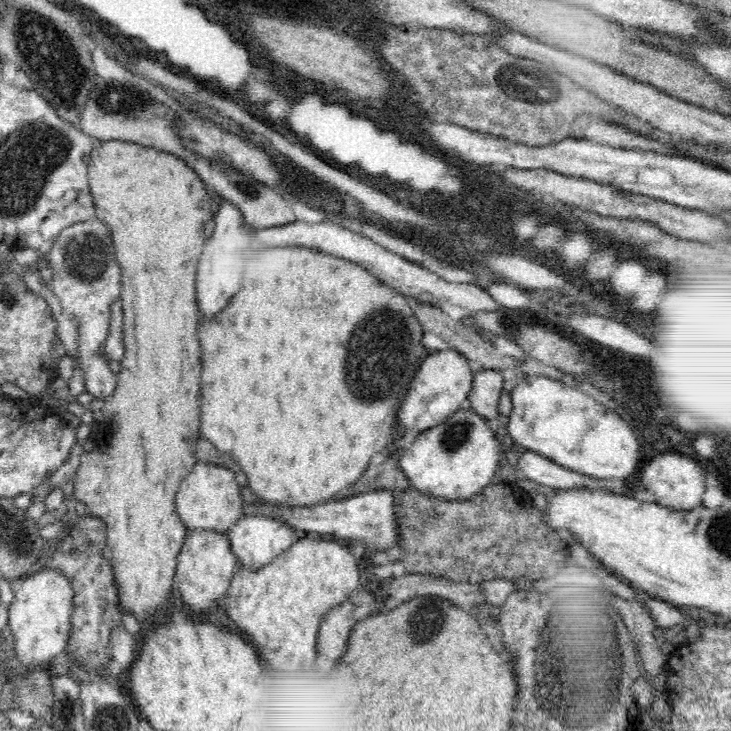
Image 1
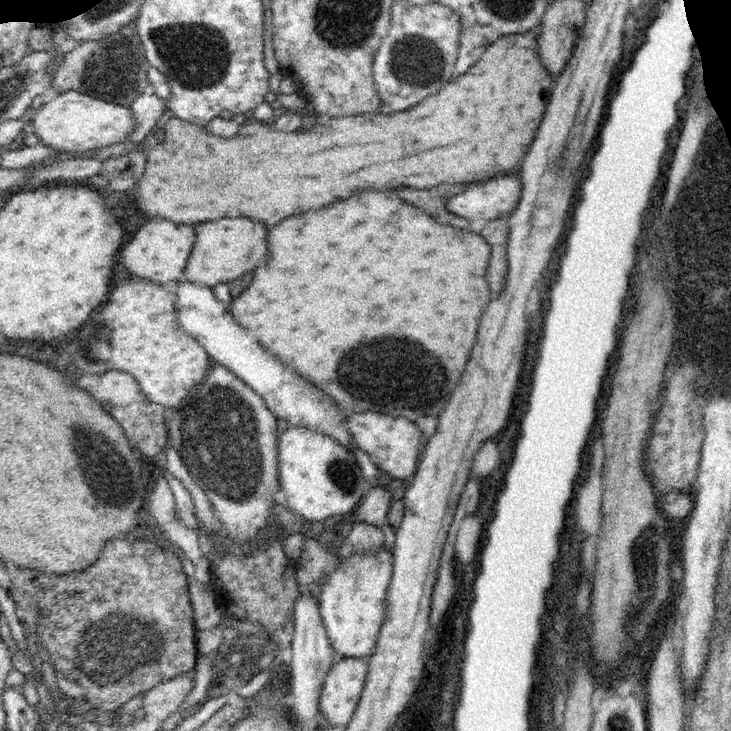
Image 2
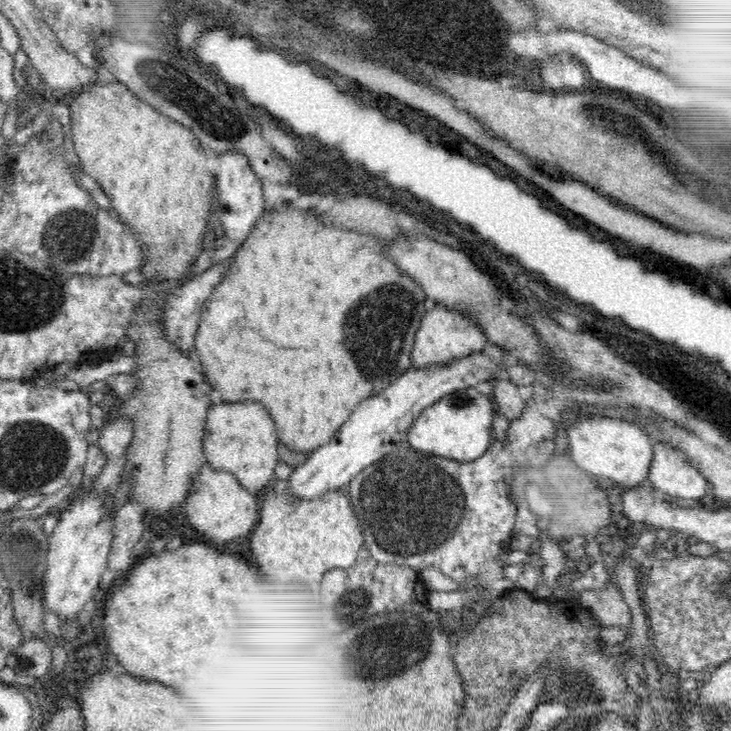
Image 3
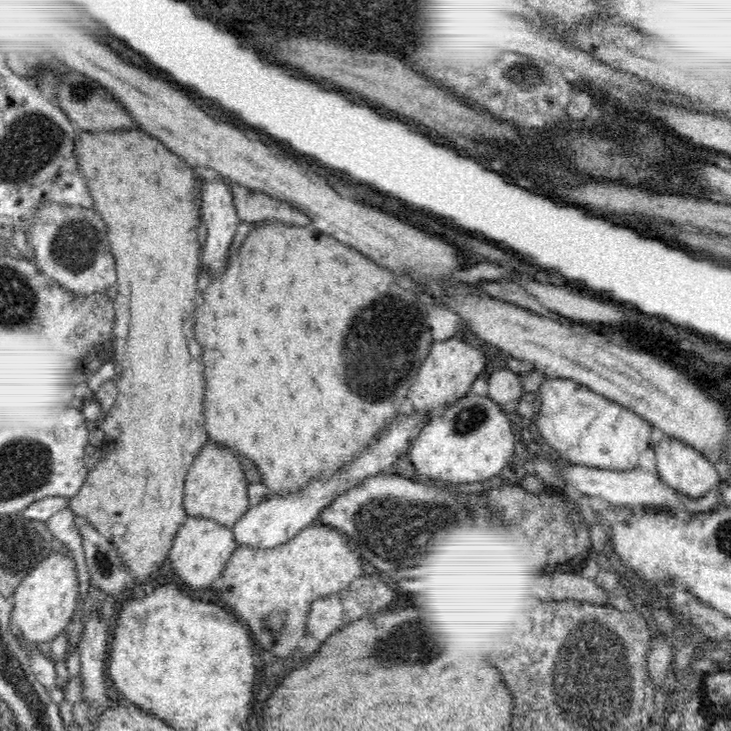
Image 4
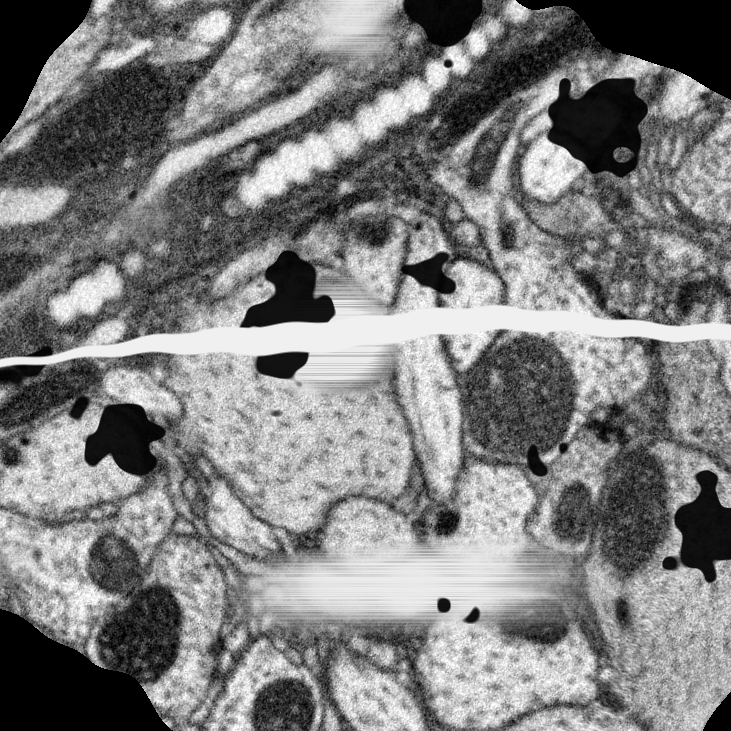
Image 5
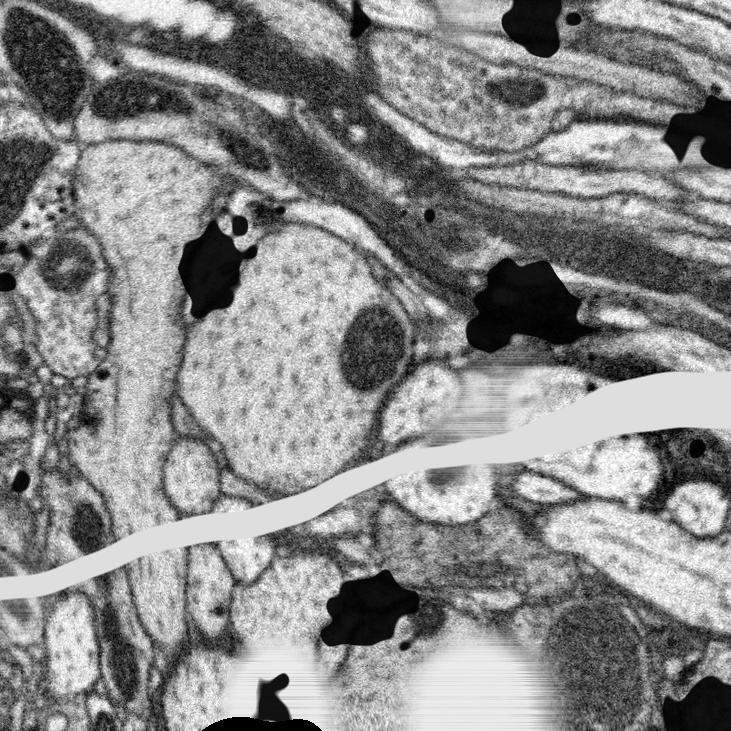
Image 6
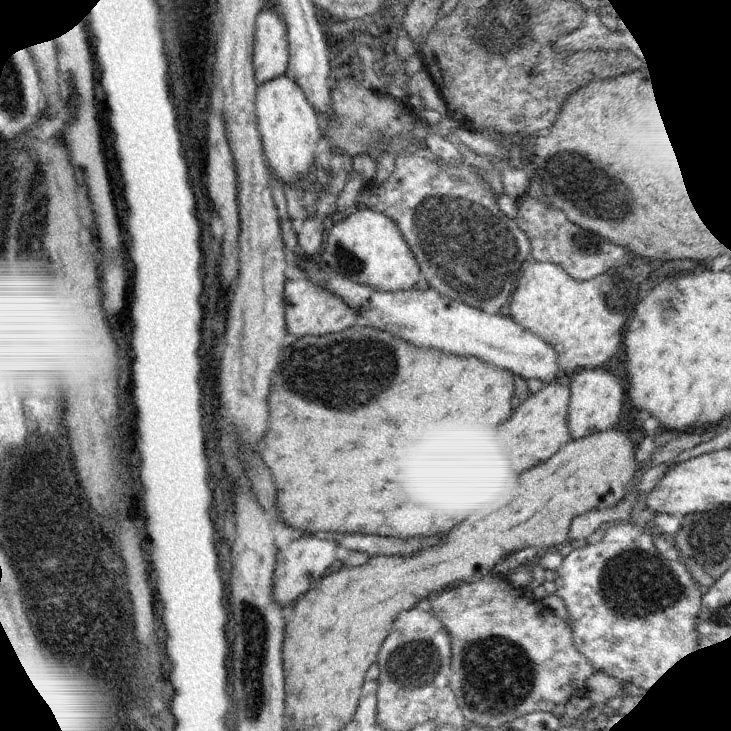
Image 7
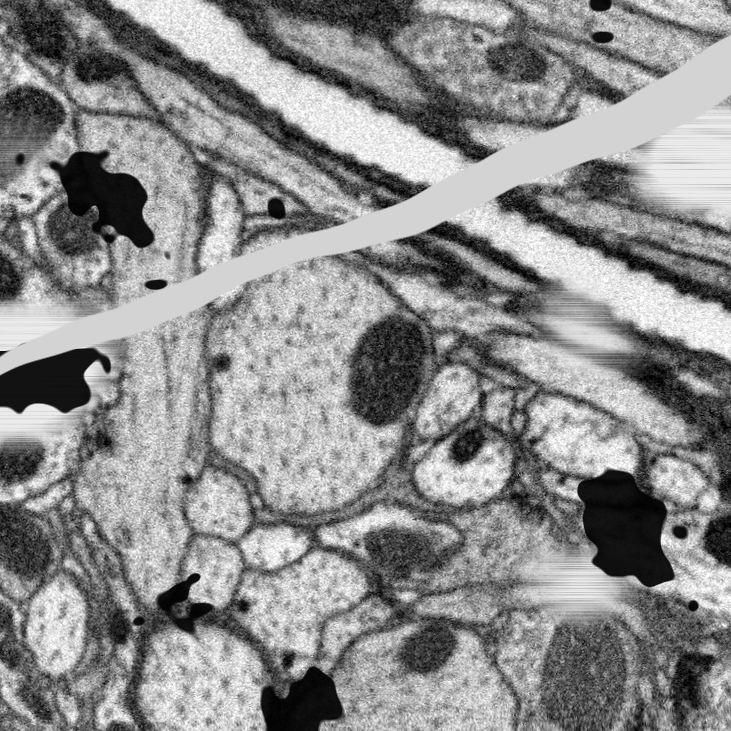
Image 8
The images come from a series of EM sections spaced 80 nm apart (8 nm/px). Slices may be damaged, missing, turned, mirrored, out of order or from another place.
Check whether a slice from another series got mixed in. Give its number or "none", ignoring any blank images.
none

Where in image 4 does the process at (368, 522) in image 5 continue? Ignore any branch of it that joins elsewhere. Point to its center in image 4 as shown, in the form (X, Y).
(215, 489)

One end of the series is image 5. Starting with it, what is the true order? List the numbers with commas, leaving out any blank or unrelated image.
5, 3, 7, 2, 4, 8, 1, 6

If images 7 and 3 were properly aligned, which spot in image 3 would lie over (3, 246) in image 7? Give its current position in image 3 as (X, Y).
(656, 118)

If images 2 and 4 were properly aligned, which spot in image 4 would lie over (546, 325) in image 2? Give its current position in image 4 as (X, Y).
(362, 181)

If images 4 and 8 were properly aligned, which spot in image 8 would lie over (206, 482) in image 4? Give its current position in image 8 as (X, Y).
(212, 490)

